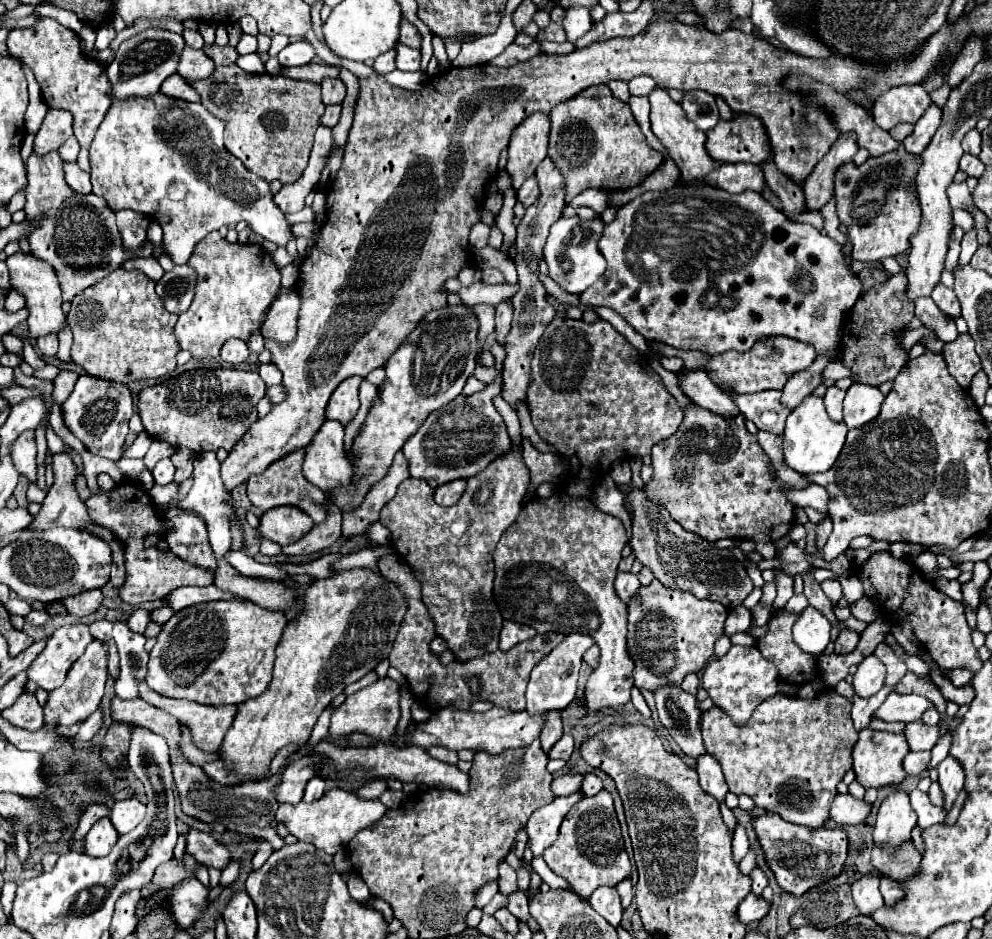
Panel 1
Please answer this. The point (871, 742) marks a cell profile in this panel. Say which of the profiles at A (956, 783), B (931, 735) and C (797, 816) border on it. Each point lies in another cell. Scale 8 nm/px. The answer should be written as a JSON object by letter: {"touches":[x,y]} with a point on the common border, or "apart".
{"A":"apart","B":{"touches":[906,741]},"C":{"touches":[852,751]}}

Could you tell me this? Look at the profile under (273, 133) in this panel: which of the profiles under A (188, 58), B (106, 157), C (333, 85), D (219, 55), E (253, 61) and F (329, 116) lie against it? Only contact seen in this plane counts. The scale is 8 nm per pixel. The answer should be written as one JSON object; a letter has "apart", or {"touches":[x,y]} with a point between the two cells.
{"A":{"touches":[201,78]},"B":{"touches":[225,146]},"C":{"touches":[321,95]},"D":{"touches":[225,64]},"E":{"touches":[248,71]},"F":{"touches":[322,115]}}

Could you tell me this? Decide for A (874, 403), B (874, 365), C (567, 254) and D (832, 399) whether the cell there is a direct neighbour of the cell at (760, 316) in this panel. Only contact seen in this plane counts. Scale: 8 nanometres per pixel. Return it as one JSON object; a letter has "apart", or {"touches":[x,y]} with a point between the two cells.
{"A":"apart","B":{"touches":[847,319]},"C":{"touches":[602,256]},"D":"apart"}

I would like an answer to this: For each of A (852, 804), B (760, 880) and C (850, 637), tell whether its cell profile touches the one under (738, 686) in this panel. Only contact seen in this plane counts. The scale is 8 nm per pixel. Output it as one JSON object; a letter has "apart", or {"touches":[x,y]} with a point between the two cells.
{"A":"apart","B":"apart","C":"apart"}

